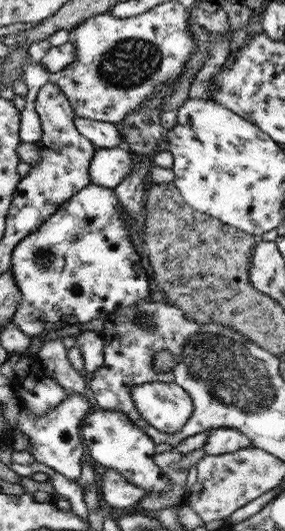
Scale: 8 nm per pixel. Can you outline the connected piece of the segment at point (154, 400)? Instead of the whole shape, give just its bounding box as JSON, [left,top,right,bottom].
[133,382,194,434]

